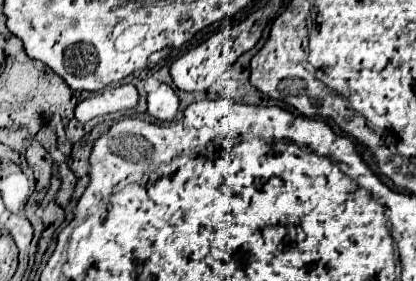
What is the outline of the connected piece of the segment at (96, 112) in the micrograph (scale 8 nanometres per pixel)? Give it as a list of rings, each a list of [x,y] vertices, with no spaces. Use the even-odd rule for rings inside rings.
[[[126,83],[120,87],[106,89],[102,95],[84,99],[74,109],[74,115],[78,121],[90,121],[94,117],[114,113],[114,111],[126,111],[136,105],[138,105],[138,89],[132,83]]]

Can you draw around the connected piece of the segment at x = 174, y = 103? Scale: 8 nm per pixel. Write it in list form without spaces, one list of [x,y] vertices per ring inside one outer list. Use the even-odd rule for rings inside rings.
[[[162,83],[154,93],[148,93],[148,113],[160,121],[174,121],[178,115],[180,99],[176,91]]]

